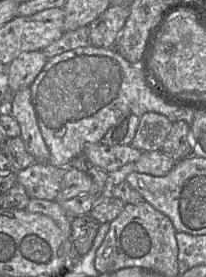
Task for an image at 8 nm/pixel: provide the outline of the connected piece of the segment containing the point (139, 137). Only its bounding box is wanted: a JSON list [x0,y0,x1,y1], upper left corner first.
[131,112,172,151]

